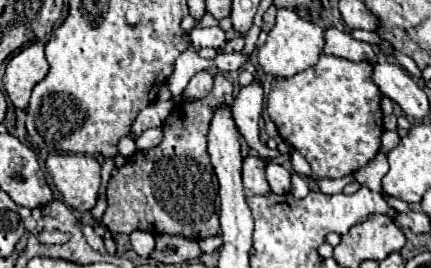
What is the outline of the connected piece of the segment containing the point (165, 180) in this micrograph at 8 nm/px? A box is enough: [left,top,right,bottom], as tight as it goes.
[101,75,233,239]

